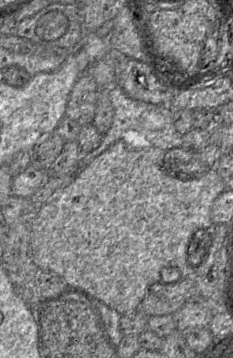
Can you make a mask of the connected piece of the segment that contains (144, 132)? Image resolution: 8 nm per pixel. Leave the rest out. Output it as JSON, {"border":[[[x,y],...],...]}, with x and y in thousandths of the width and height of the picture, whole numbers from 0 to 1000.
{"border":[[[502,237],[433,249],[464,251],[464,265],[489,299],[485,341],[468,363],[442,374],[429,405],[399,422],[356,430],[356,439],[343,444],[343,472],[352,464],[369,464],[399,450],[506,391],[528,391],[549,408],[575,416],[678,411],[712,422],[781,411],[785,377],[747,352],[747,307],[725,293],[670,293],[571,277]]]}

